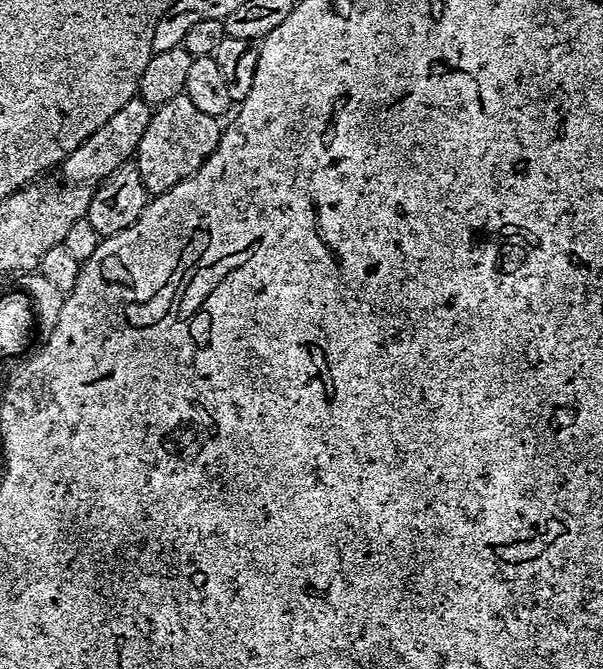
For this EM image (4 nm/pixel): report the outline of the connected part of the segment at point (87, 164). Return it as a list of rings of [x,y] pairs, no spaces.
[[[139,98],[127,101],[124,107],[116,109],[114,118],[110,118],[106,126],[99,128],[89,140],[82,146],[78,146],[78,150],[74,150],[64,159],[62,171],[65,178],[63,179],[72,186],[92,186],[97,182],[107,181],[104,180],[107,176],[114,175],[131,156],[133,159],[139,153],[140,143],[150,126],[153,115],[153,105],[145,104]]]

